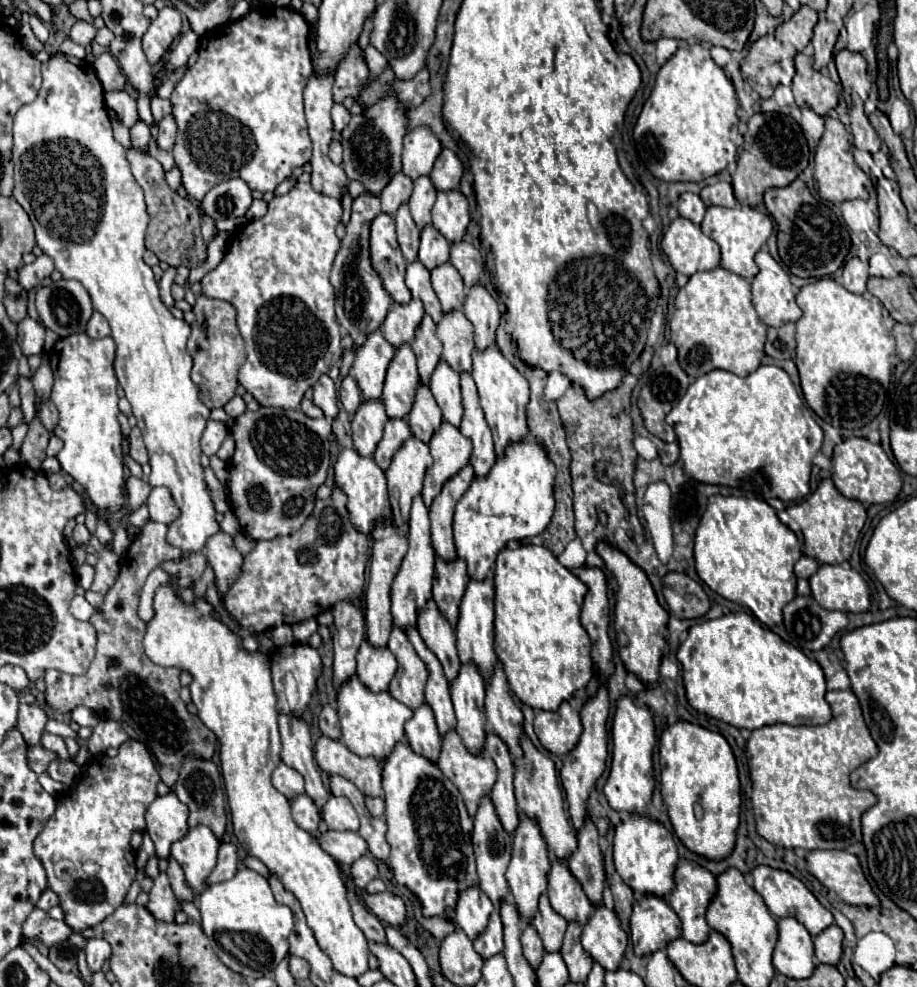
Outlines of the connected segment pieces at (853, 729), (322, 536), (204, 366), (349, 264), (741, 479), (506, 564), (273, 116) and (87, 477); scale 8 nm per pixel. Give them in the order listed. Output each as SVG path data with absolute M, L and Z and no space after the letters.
M828 691L826 701L832 707L832 719L826 725L766 725L752 731L752 737L746 745L750 779L754 785L752 791L752 809L756 819L756 831L766 841L774 845L782 845L788 849L802 847L806 851L812 849L846 849L852 843L862 841L860 817L866 809L876 803L872 791L858 791L850 787L848 775L878 755L878 747L870 737L870 731L864 723L860 703L856 695L846 691Z
M334 487L332 497L322 501L316 499L312 515L296 533L292 533L290 537L258 541L254 551L244 555L242 571L236 577L236 583L232 583L224 605L228 613L236 617L236 621L254 635L260 635L282 623L296 625L310 617L318 617L320 613L332 609L336 603L342 601L360 607L360 597L364 593L364 569L368 559L366 555L368 555L366 535L356 531L356 527L350 521L350 513L346 509L346 495Z
M198 295L194 303L196 321L192 323L192 335L188 339L188 351L192 355L192 381L200 387L200 399L208 409L224 407L238 387L238 369L246 359L244 339L236 327L236 309L228 301Z
M364 191L352 201L352 217L346 225L346 235L340 243L330 273L330 283L336 291L336 317L340 327L354 339L354 347L362 345L368 333L376 331L382 325L390 305L394 303L388 291L384 291L380 275L376 275L370 259L370 225L378 213L380 213L380 199L376 195L368 195Z
M760 365L748 377L738 377L724 369L698 377L682 401L666 415L666 423L676 431L684 473L696 481L730 485L764 499L778 497L782 501L802 499L810 491L812 457L822 447L824 431L814 421L810 407L800 399L788 373L776 365Z
M520 545L516 549L504 547L498 553L494 565L494 585L496 585L496 639L494 651L504 663L504 673L508 677L510 691L534 711L556 711L562 701L570 699L576 689L584 689L592 679L592 643L588 633L580 623L582 599L588 591L574 573L570 573L560 561L542 545Z
M256 7L238 21L228 21L200 39L198 61L176 85L170 101L178 123L174 161L182 171L184 189L190 199L202 201L204 195L228 179L240 177L250 189L274 191L296 167L304 167L312 157L312 141L304 119L302 91L312 73L308 53L310 25L302 13L290 7Z
M86 333L70 335L54 343L50 355L50 367L54 373L52 403L58 407L58 425L54 435L64 441L58 453L58 461L66 473L70 473L98 505L100 517L108 517L126 503L122 493L124 467L122 467L122 433L118 423L118 395L114 375L114 351L112 337L92 339Z

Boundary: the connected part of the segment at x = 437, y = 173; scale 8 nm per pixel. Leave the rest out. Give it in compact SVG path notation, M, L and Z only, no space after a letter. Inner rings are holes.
M444 147L434 163L430 179L438 191L450 191L450 189L458 187L462 171L464 171L464 167L462 167L462 161L458 159L458 155L452 149Z

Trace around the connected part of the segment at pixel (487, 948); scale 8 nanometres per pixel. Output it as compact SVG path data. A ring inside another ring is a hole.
M494 911L488 919L486 929L474 939L474 949L484 957L492 957L496 953L502 953L504 949L504 941L502 941L502 921L500 915Z

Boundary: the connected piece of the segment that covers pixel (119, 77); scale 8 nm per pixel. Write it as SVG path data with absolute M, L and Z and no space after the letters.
M106 51L96 57L94 61L94 71L104 87L104 91L124 91L126 87L126 77L120 71L120 65L116 59Z

